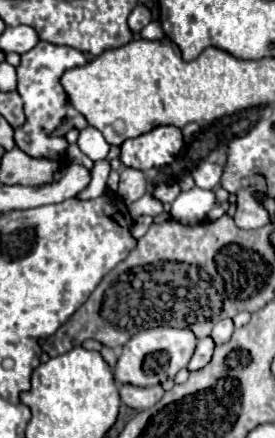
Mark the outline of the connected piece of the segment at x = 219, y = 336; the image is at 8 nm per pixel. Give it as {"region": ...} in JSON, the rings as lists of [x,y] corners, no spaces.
{"region":[[[226,318],[226,320],[220,320],[220,322],[214,326],[214,330],[212,330],[210,338],[212,338],[212,340],[214,340],[214,344],[218,346],[218,344],[228,342],[228,338],[232,336],[232,332],[234,332],[234,324],[232,324],[232,320],[230,320],[230,318]]]}

